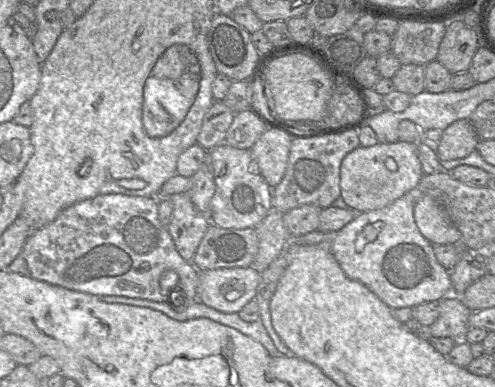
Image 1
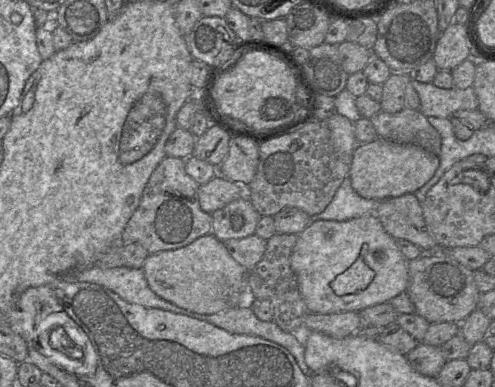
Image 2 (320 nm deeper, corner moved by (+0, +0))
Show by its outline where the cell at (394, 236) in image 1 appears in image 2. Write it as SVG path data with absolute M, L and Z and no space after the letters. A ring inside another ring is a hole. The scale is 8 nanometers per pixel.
M375 213L346 221L312 220L297 235L290 264L309 313L360 312L406 292L409 261Z

